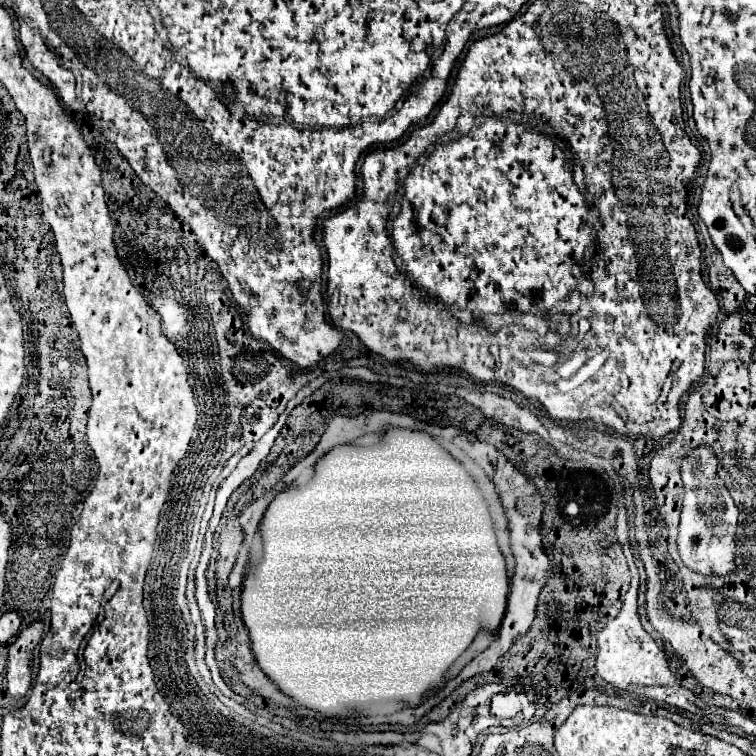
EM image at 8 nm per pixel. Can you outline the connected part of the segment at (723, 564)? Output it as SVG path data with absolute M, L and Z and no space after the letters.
M700 445L692 449L682 459L682 483L684 483L684 503L682 519L678 533L678 551L682 561L702 573L702 575L728 575L734 567L736 553L736 527L738 527L738 509L718 477L716 453L710 445Z

